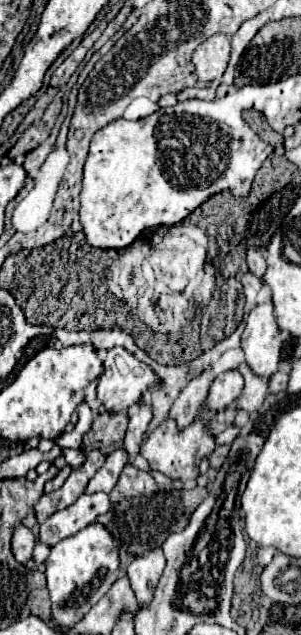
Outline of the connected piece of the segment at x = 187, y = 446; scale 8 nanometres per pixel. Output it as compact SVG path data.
M199 417L187 429L177 429L175 421L167 419L161 427L149 433L149 437L141 447L141 455L149 461L151 469L165 473L169 479L179 479L185 483L199 477L199 463L203 457L211 455L213 449L215 449L215 439L207 433L207 427Z

